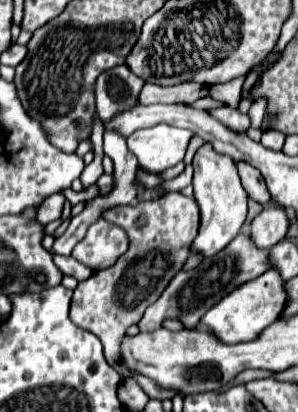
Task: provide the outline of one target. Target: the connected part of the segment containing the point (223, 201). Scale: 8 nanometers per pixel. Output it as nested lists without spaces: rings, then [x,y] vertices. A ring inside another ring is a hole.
[[[205,142],[193,158],[193,188],[195,200],[201,210],[201,228],[193,242],[193,252],[203,252],[203,256],[213,256],[223,250],[239,232],[247,216],[247,190],[241,184],[235,160],[227,154],[215,152],[213,144]]]

